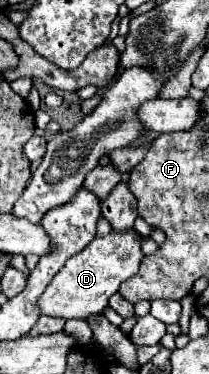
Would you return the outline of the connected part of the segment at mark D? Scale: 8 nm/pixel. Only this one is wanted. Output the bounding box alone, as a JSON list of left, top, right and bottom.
[39,229,145,319]

